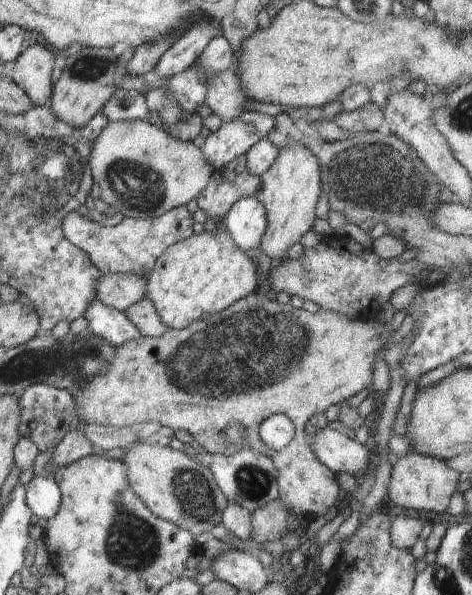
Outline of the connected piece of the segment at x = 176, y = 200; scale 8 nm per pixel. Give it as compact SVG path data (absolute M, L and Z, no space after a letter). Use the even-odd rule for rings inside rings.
M139 120L107 123L95 140L89 167L94 182L101 188L102 200L112 205L116 212L135 219L151 219L176 207L185 206L205 189L214 172L211 162L193 142L170 137L165 130Z

